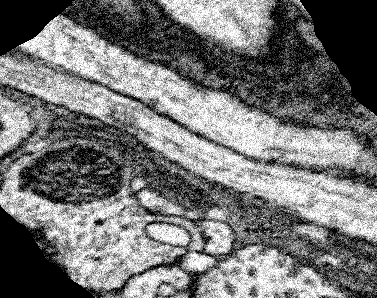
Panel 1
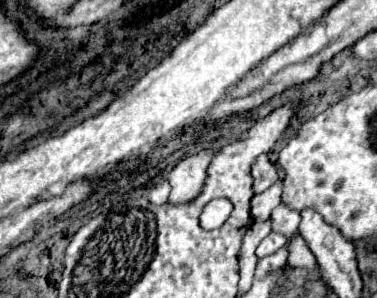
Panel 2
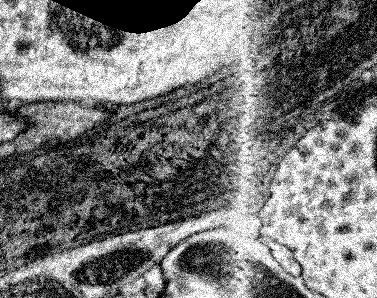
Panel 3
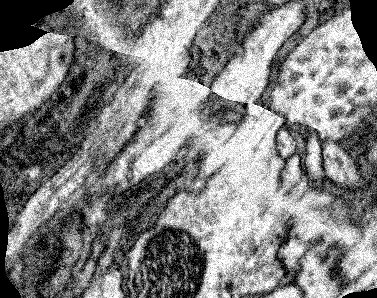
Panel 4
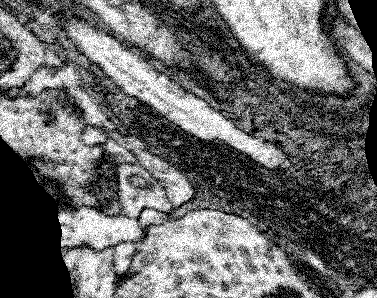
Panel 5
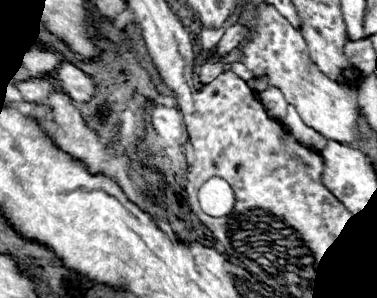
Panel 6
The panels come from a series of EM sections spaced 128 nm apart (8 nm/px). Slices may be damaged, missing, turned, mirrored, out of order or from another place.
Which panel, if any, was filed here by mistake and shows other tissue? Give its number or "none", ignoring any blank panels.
none

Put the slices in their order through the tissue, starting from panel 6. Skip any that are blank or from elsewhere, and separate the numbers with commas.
6, 4, 2, 1, 5, 3

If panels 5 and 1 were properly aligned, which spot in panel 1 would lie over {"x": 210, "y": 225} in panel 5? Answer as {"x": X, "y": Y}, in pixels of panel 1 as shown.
{"x": 240, "y": 263}

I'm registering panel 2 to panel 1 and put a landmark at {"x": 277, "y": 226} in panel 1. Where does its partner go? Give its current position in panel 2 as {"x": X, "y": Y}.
{"x": 272, "y": 123}

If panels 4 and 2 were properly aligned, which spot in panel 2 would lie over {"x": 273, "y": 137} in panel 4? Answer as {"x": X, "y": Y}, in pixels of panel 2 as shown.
{"x": 258, "y": 155}

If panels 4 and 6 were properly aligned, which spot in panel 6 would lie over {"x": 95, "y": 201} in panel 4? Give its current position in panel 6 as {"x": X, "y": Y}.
{"x": 174, "y": 263}

